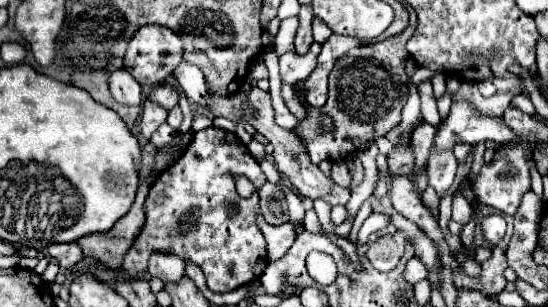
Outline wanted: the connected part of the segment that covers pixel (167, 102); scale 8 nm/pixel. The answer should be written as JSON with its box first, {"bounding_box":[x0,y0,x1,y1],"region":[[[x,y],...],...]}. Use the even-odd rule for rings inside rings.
{"bounding_box":[150,84,180,110],"region":[[[162,84],[162,86],[156,86],[150,96],[150,100],[162,104],[166,110],[174,108],[178,104],[178,98],[180,98],[180,90],[176,86],[170,86],[170,84]]]}

